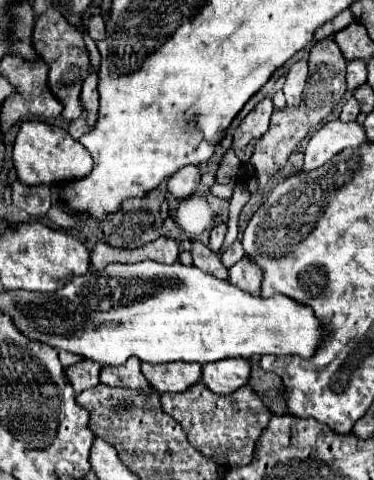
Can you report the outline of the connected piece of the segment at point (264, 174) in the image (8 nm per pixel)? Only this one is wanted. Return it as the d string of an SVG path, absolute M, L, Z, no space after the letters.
M323 39L317 41L315 47L311 49L309 55L309 79L303 91L303 105L299 107L283 107L283 109L275 109L271 115L271 127L269 131L257 141L255 151L249 159L249 165L253 167L253 171L245 171L243 179L247 179L249 175L257 177L257 187L259 191L265 189L267 179L271 175L275 175L281 167L285 167L289 155L295 151L295 147L307 137L311 135L335 109L335 105L341 101L341 97L347 91L347 83L345 83L345 67L347 61L343 57L343 53L339 51L337 43L333 39Z

